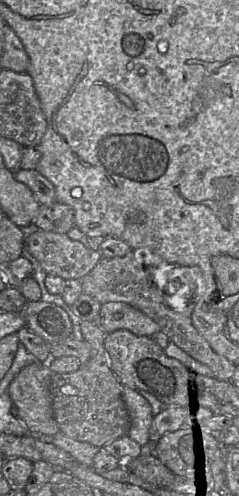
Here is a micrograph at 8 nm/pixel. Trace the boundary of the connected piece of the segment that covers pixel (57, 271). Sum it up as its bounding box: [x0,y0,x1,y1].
[28,230,102,280]

